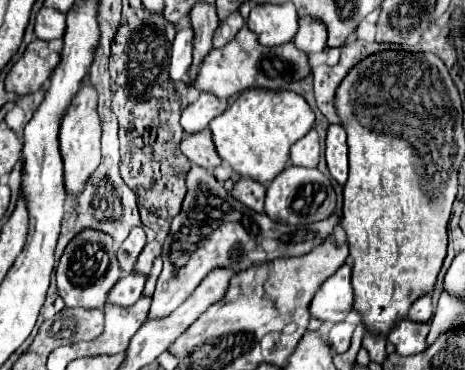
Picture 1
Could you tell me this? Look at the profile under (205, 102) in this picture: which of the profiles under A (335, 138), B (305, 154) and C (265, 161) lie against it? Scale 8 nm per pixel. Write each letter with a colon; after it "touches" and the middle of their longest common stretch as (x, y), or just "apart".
A: apart
B: apart
C: touches (218, 115)

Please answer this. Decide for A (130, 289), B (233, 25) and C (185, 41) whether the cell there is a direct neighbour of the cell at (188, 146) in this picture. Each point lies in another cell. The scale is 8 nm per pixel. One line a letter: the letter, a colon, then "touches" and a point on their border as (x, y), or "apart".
A: apart
B: apart
C: apart

